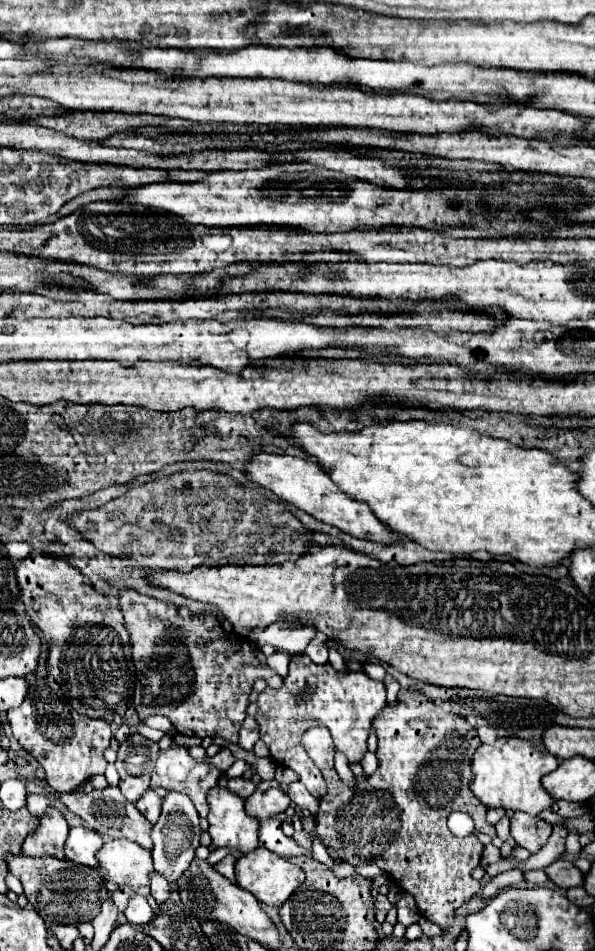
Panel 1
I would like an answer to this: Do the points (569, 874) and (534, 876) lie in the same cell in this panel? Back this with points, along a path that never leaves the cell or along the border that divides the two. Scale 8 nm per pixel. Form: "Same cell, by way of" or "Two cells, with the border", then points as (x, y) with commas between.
Two cells, with the border (543, 869), (543, 871), (545, 871), (545, 873), (547, 874), (549, 881)

